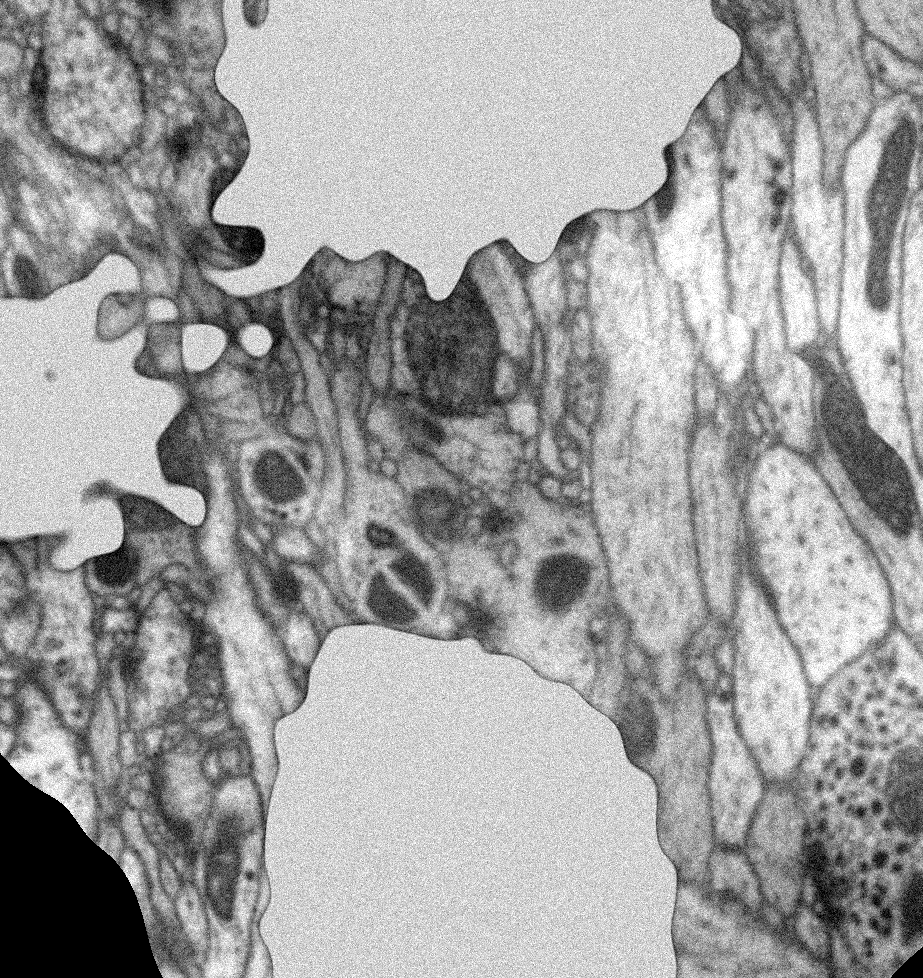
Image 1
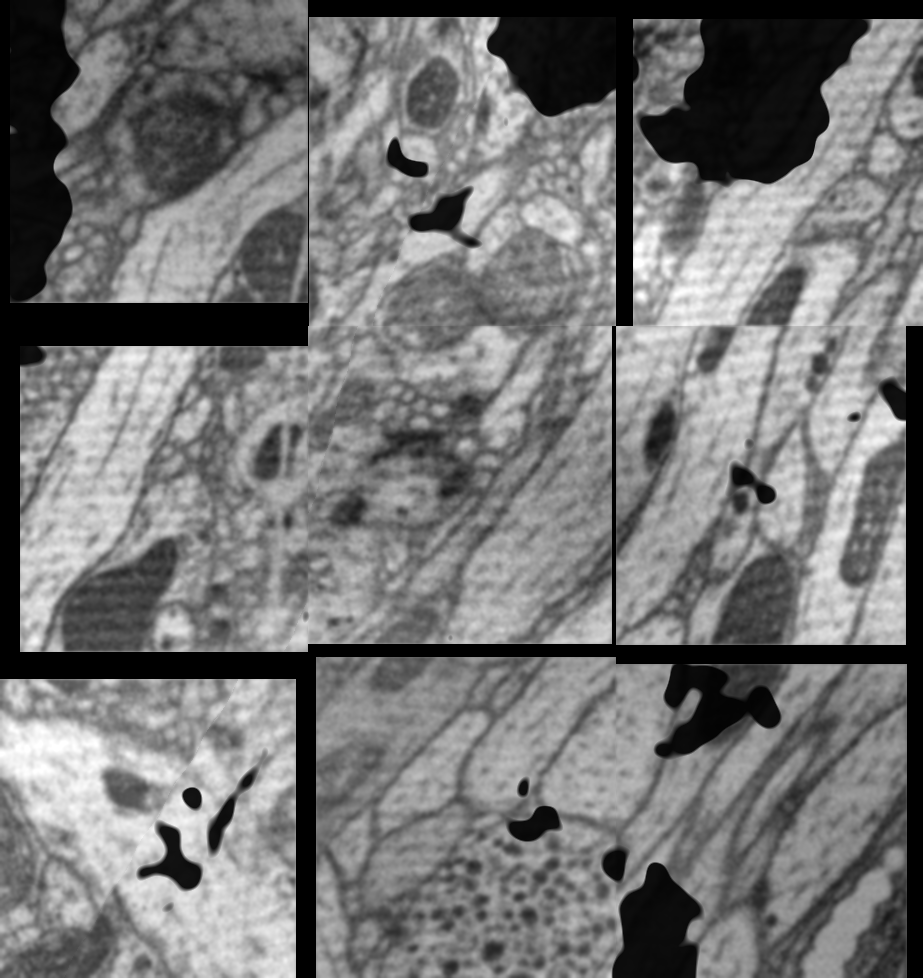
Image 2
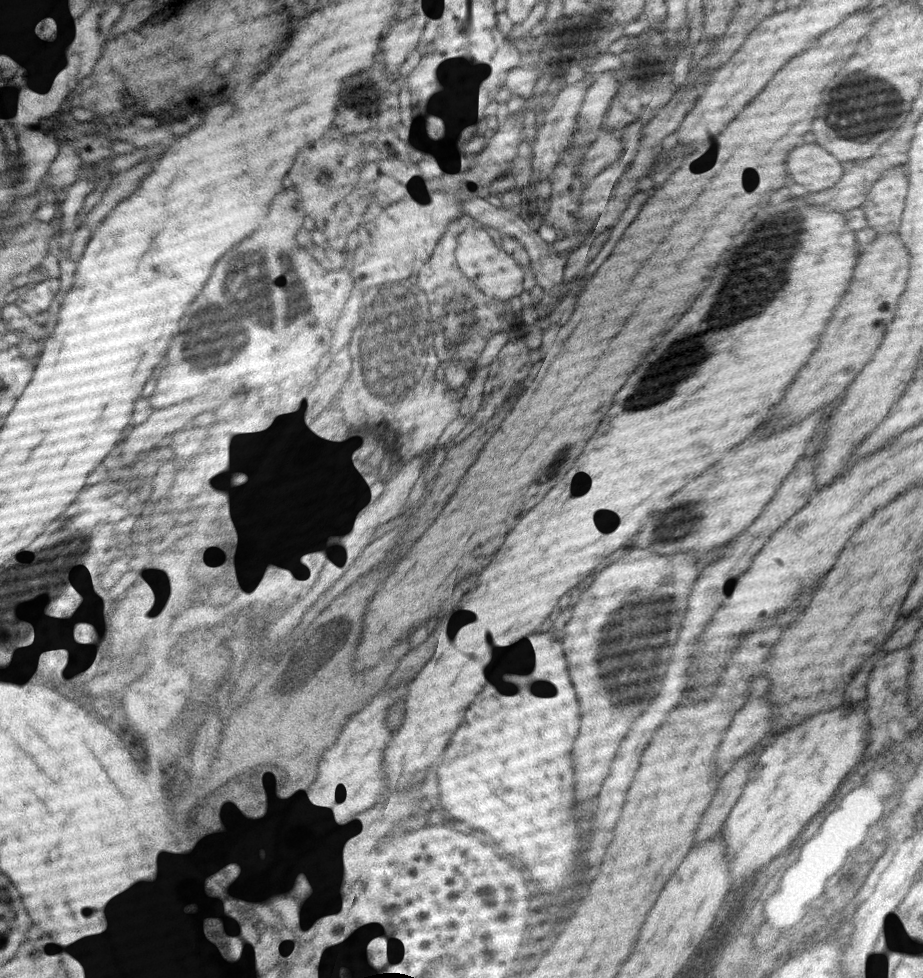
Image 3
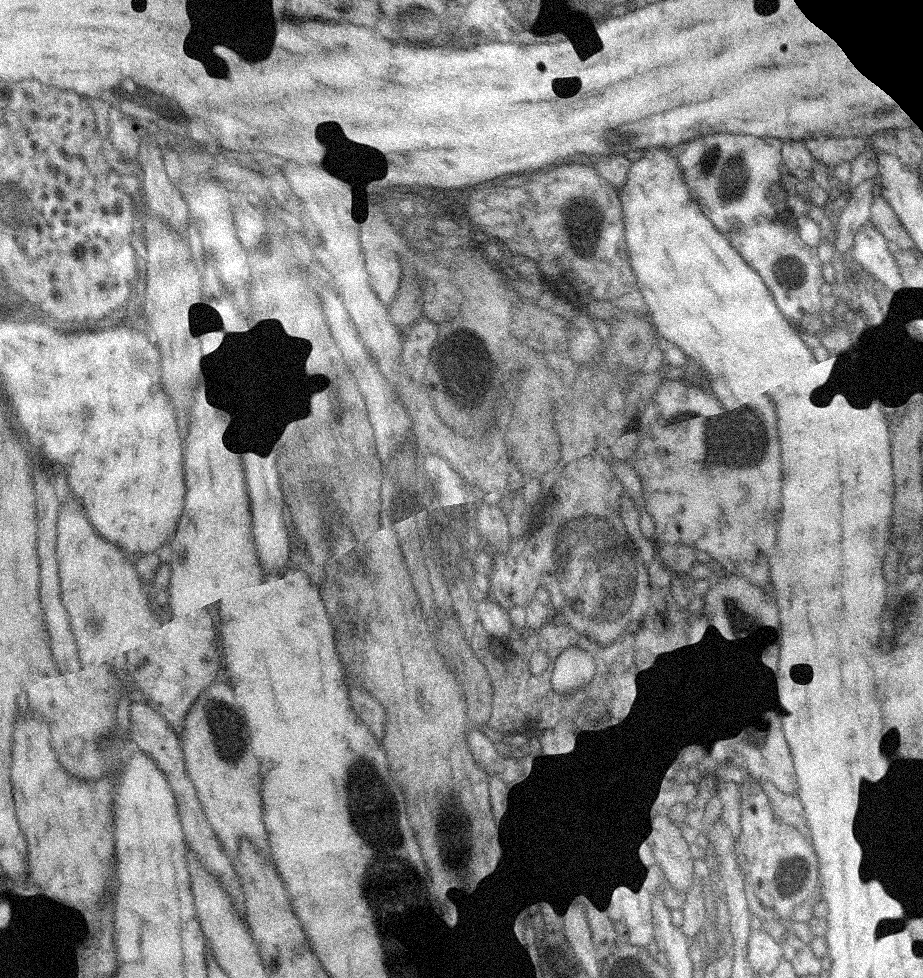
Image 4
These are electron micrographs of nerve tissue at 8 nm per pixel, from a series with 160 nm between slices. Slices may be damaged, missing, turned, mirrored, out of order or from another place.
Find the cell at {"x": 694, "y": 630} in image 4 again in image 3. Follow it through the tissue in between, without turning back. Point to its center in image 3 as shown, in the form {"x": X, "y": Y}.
{"x": 349, "y": 217}

